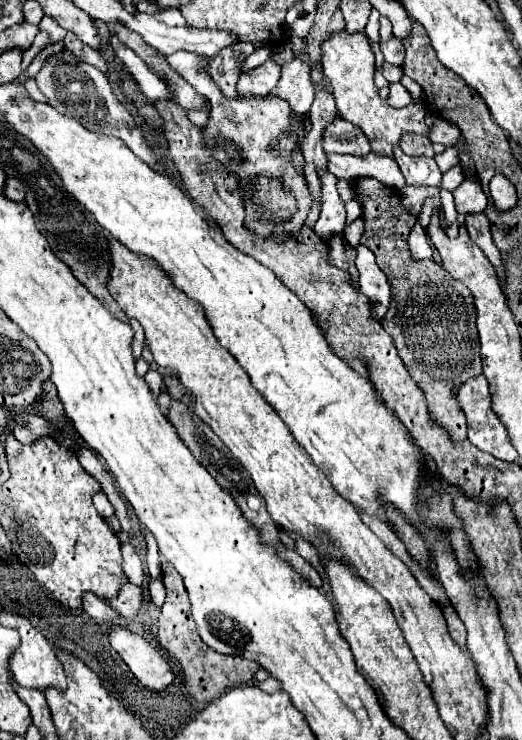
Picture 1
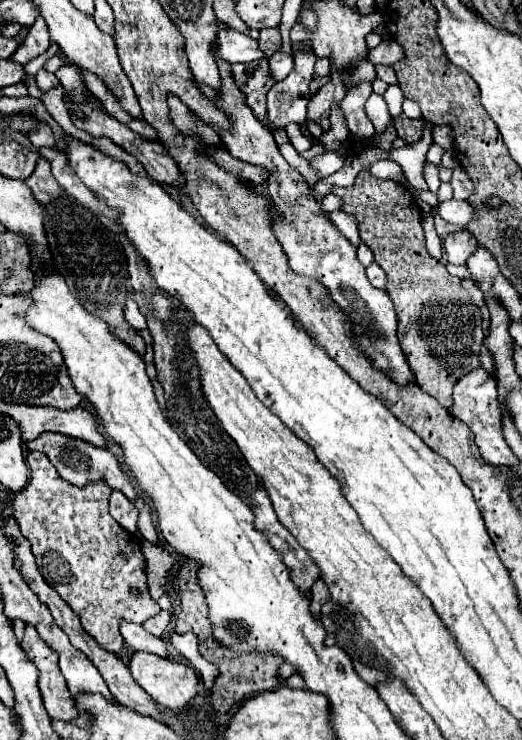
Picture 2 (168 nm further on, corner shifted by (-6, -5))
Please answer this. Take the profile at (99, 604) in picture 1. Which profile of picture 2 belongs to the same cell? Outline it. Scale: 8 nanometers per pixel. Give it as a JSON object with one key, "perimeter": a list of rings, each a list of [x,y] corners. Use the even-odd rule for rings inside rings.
{"perimeter":[[[123,621],[121,623],[121,635],[125,637],[127,645],[133,647],[135,651],[147,651],[147,653],[159,655],[163,659],[169,659],[171,657],[171,651],[167,647],[169,643],[163,641],[163,639],[153,637],[149,631],[143,629],[143,625],[135,625],[135,623]]]}

